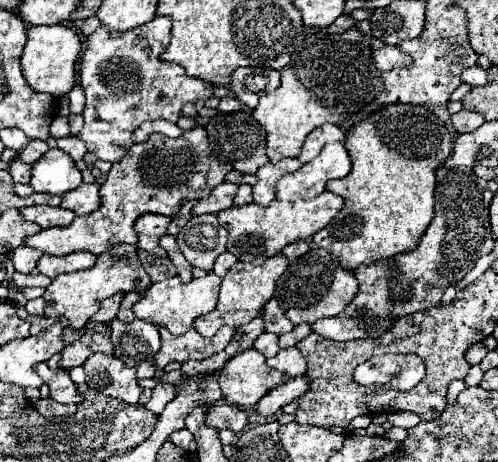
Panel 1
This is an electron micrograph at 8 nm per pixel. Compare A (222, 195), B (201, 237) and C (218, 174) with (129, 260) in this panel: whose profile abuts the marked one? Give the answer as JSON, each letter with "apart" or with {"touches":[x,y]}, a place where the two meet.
{"A":"apart","B":"apart","C":{"touches":[116,245]}}

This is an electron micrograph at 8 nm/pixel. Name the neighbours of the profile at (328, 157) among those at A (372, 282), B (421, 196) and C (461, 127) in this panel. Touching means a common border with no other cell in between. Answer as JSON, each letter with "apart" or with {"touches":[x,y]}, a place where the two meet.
{"A":"apart","B":{"touches":[349,170]},"C":"apart"}

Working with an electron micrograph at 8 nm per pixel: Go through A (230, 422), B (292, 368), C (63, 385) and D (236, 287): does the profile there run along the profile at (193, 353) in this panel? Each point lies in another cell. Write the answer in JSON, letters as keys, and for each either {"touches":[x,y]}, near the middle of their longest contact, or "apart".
{"A":"apart","B":"apart","C":"apart","D":{"touches":[215,332]}}

